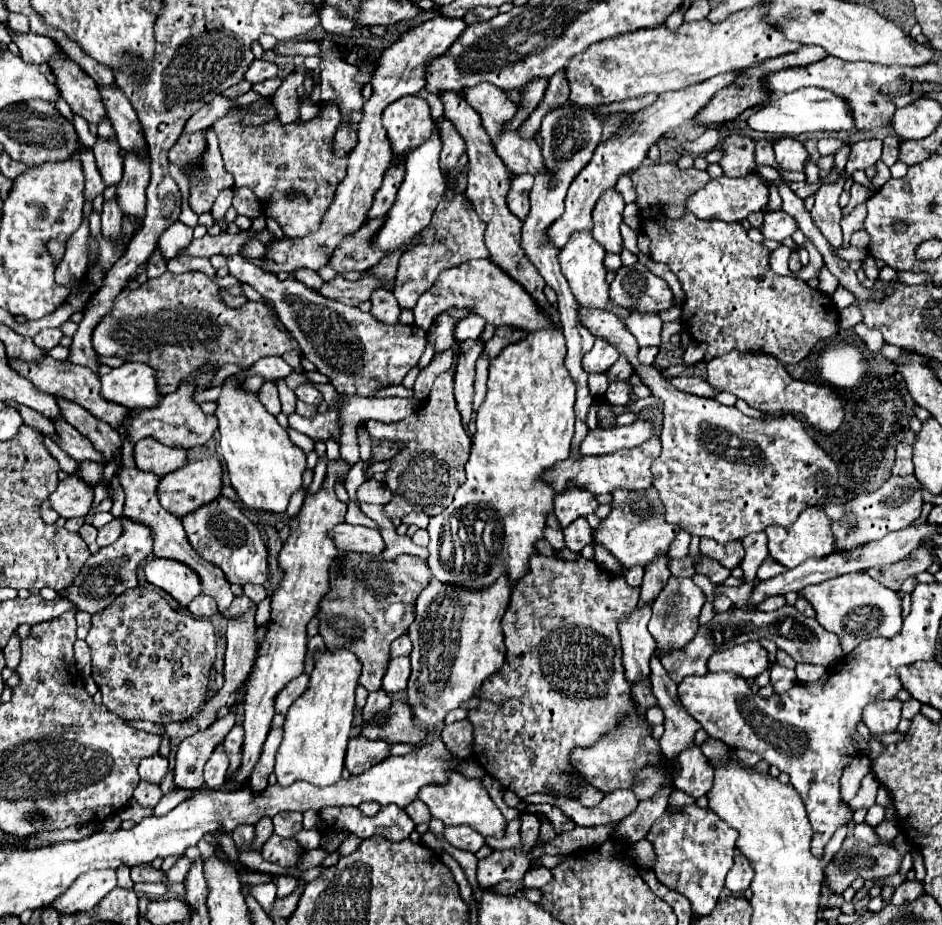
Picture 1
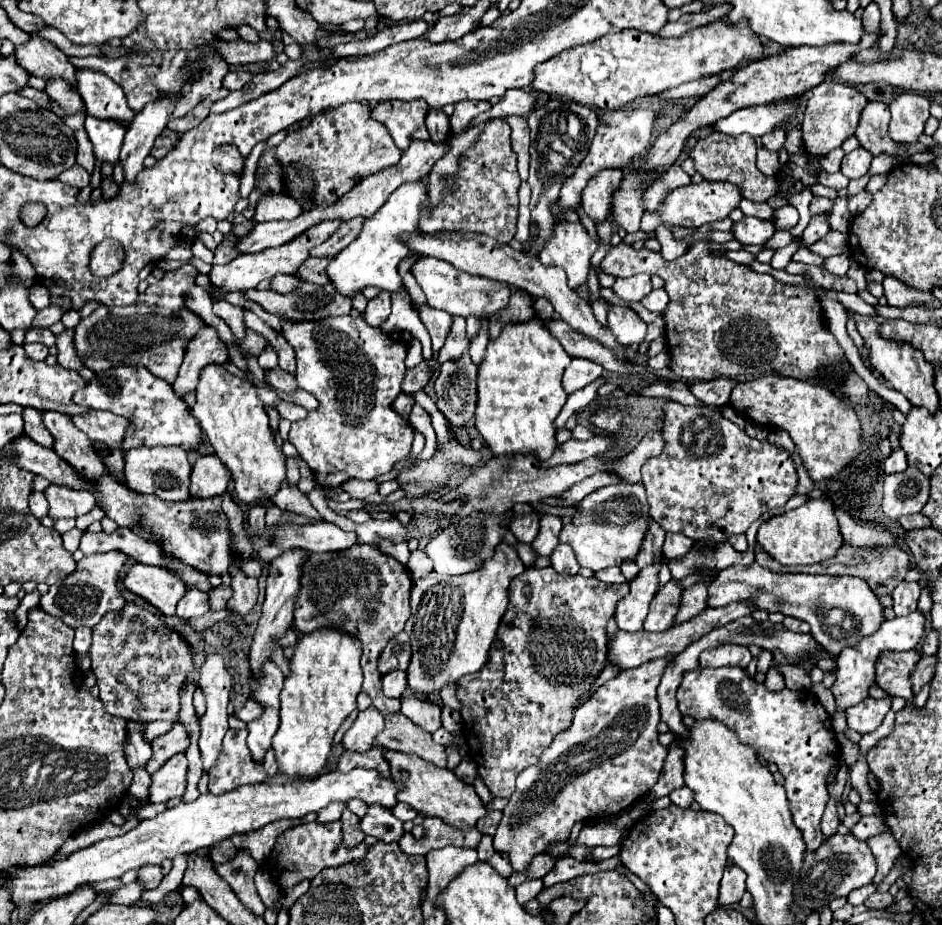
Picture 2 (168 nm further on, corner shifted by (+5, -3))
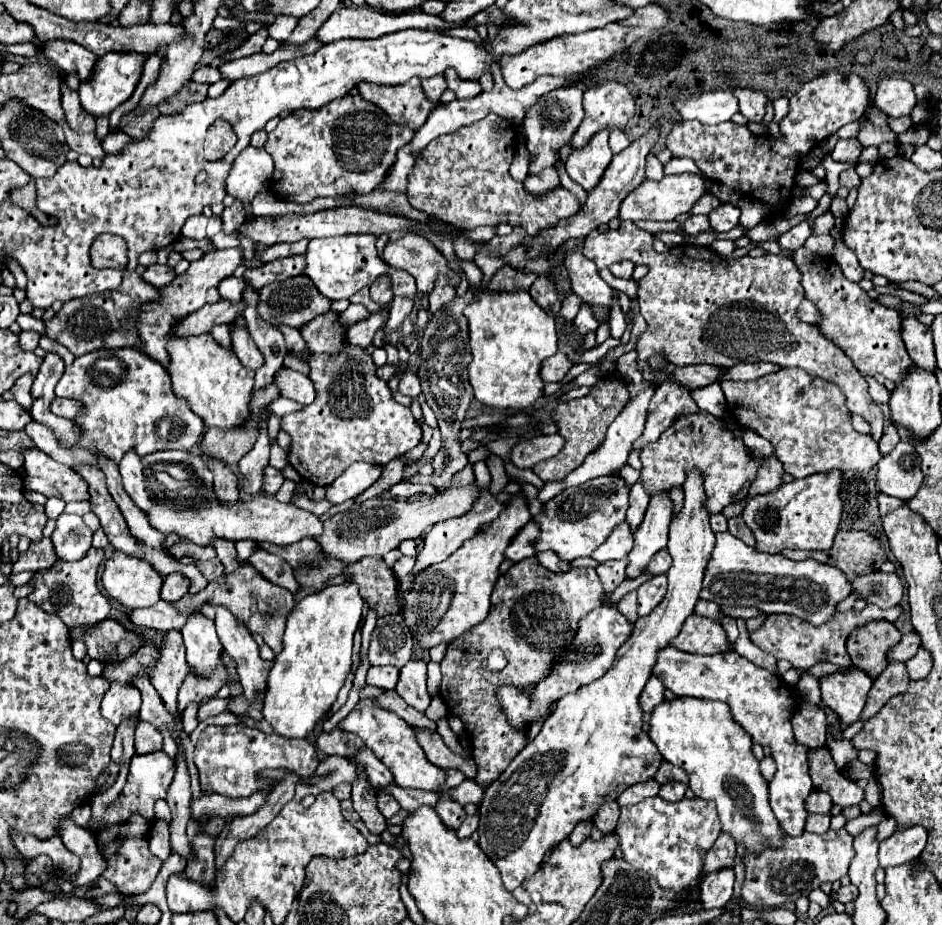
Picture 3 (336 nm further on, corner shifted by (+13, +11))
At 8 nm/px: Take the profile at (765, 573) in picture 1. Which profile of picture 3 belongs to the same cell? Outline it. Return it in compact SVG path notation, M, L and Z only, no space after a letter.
M641 574L635 579L625 579L611 594L604 594L602 603L616 605L627 593L636 590L640 585L651 579L652 575Z

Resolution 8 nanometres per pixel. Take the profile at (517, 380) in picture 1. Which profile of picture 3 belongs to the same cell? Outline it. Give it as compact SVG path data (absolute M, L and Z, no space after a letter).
M483 289L465 309L465 317L469 321L469 345L471 345L471 363L467 367L469 381L475 389L475 397L497 409L513 409L521 411L531 407L543 395L543 381L539 377L541 361L545 357L555 355L557 351L557 335L555 335L555 319L547 315L527 291L495 291L489 293Z

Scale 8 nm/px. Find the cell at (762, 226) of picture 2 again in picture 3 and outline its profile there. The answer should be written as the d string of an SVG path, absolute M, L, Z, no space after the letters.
M721 203L707 217L713 231L729 231L739 225L739 209L735 209L735 205L731 203Z

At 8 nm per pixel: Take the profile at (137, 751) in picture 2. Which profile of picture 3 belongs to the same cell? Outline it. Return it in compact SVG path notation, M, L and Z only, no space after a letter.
M113 681L103 697L101 713L111 723L119 725L125 717L135 717L139 713L139 705L141 705L141 693L137 687L119 685L117 681Z

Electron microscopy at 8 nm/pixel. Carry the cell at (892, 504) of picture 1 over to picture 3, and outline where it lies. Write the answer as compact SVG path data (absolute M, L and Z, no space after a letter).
M901 441L889 455L877 463L877 489L891 497L909 501L923 481L919 455L915 447Z

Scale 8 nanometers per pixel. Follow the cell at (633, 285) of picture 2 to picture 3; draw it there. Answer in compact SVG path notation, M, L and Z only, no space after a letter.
M619 261L619 263L613 263L609 269L615 277L621 277L621 279L631 279L631 273L633 273L633 263L631 261Z

